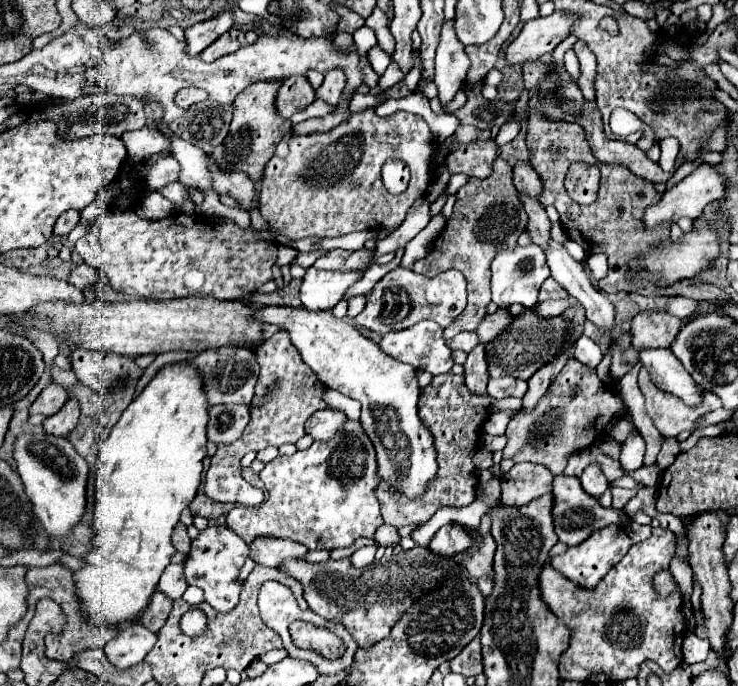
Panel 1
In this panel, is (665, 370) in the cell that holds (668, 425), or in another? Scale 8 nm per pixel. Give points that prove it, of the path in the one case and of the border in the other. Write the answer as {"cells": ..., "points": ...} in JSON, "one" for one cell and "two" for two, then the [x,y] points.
{"cells":"two","points":[[643,367],[649,371],[650,378],[660,388],[663,388],[663,391],[676,395],[687,405],[695,406],[699,404],[702,389]]}

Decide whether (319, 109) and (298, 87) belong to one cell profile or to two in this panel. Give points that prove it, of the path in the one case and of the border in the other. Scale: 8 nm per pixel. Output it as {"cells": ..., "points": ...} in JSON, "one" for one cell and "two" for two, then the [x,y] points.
{"cells":"two","points":[[290,119],[294,114],[303,111],[310,104],[312,104],[316,100],[316,98]]}

